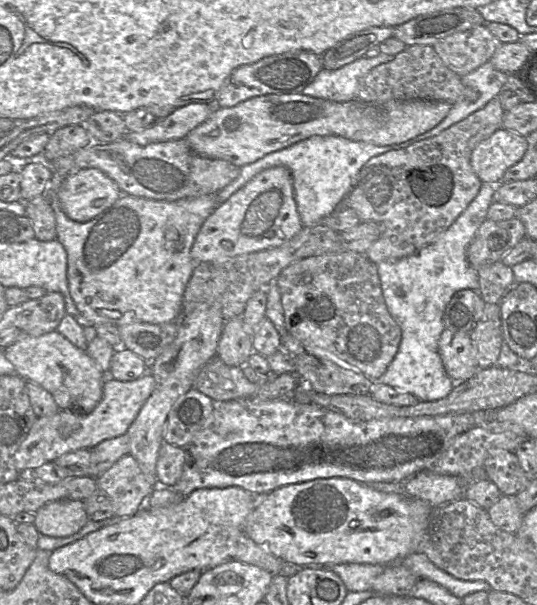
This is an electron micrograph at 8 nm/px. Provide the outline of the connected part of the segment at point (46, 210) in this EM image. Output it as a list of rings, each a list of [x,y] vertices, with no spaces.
[[[47,195],[26,202],[26,216],[32,222],[37,240],[51,241],[57,237],[55,213]]]

